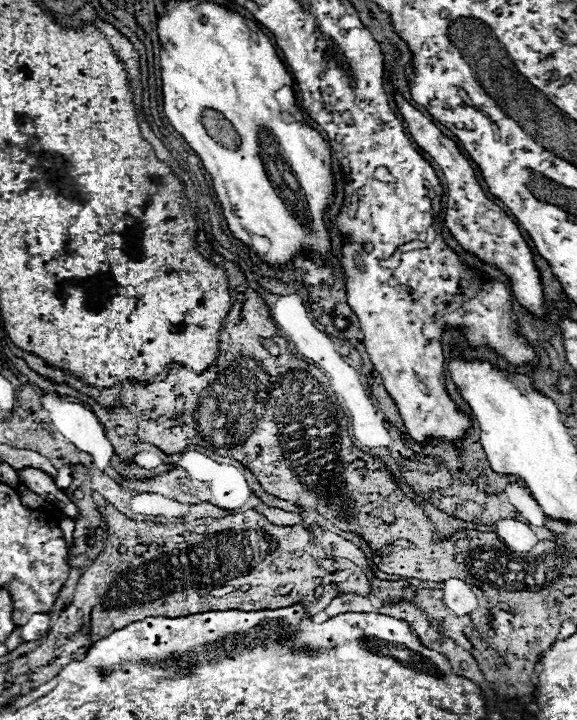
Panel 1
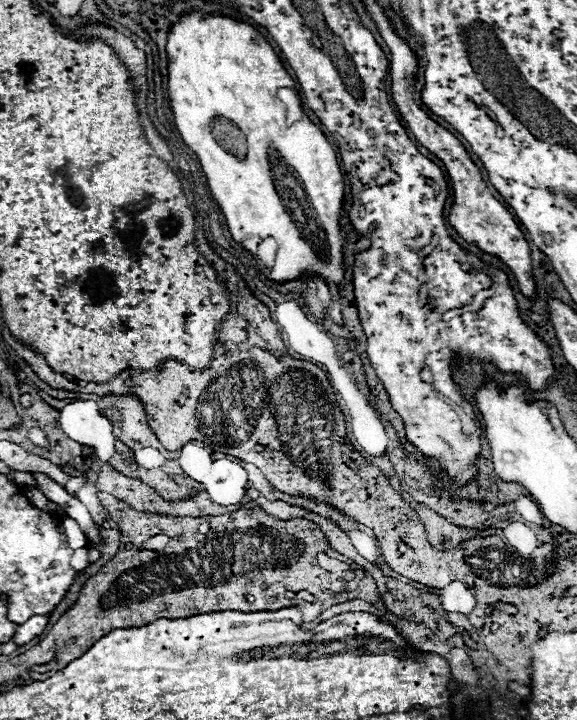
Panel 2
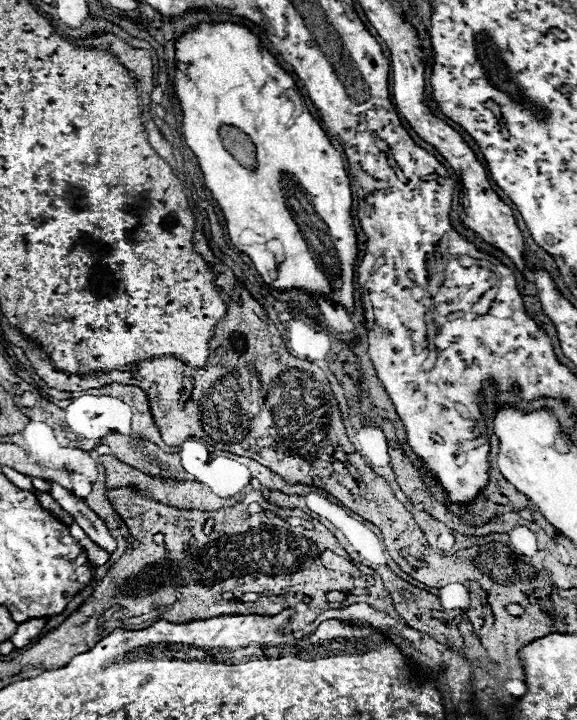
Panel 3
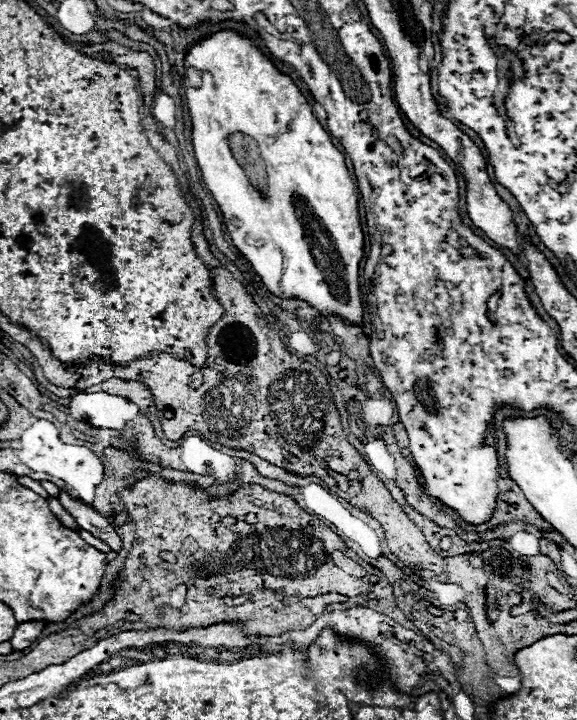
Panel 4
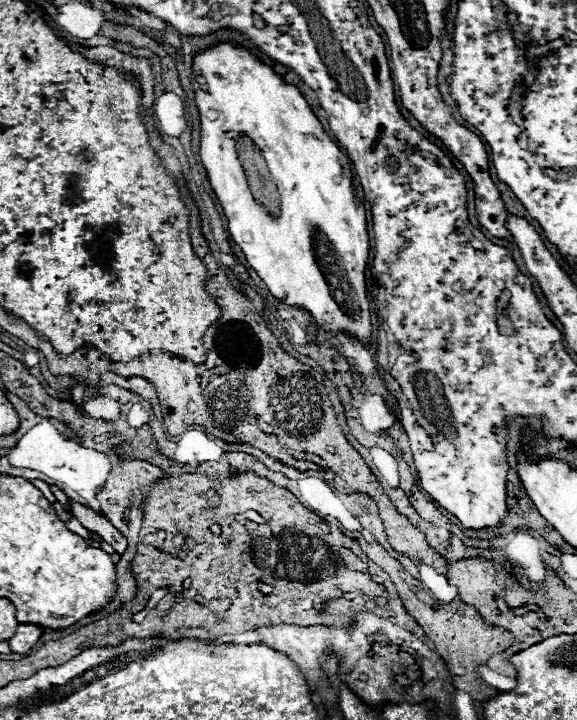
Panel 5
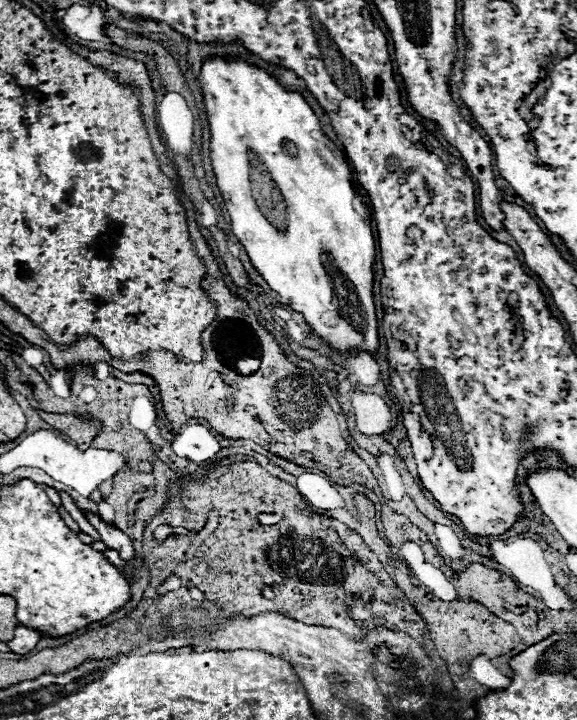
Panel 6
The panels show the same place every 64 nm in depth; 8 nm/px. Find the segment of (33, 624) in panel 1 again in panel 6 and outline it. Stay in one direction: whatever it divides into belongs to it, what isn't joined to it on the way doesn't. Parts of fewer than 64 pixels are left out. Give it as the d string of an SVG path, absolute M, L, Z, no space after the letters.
M16 626L14 638L8 642L8 648L14 654L28 654L38 644L40 638L42 638L42 634L38 630L30 630L26 626Z

